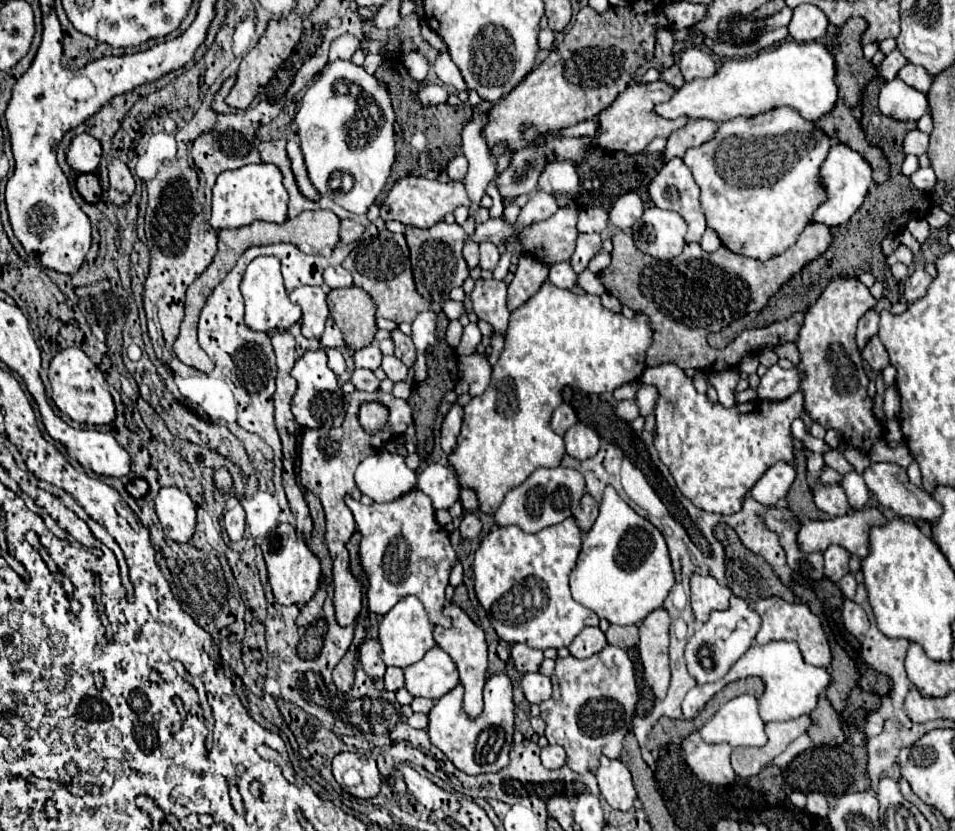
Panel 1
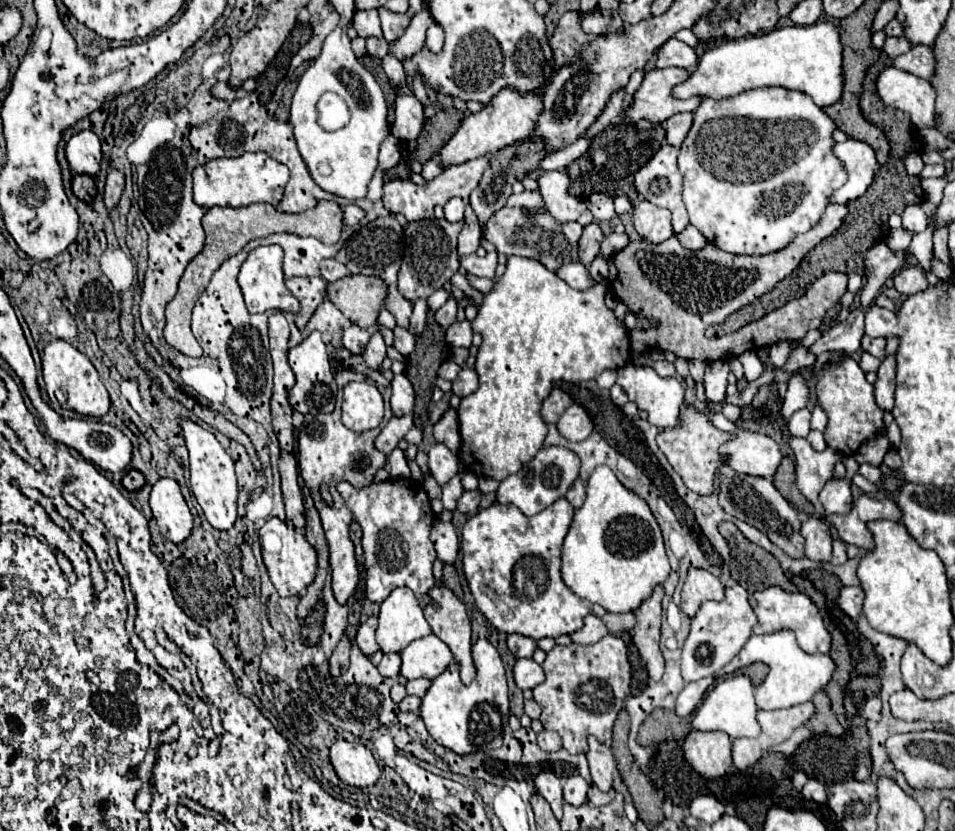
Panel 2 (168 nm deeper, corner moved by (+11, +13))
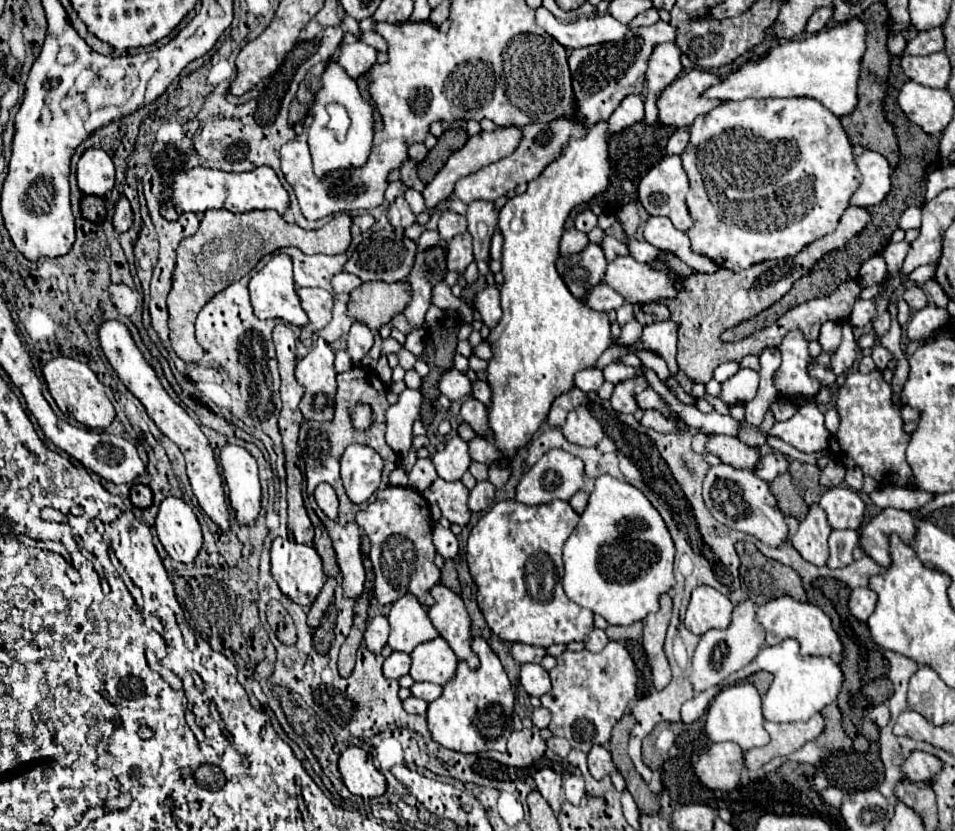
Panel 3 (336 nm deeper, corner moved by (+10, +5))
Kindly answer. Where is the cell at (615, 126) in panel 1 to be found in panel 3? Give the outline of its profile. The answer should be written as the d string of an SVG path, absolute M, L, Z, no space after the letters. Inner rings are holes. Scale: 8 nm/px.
M690 70L682 76L678 76L670 86L666 86L658 100L658 118L666 126L690 126L696 116L710 112L720 102L718 100L706 100L702 98L702 92L720 82L716 74L710 74L706 70Z

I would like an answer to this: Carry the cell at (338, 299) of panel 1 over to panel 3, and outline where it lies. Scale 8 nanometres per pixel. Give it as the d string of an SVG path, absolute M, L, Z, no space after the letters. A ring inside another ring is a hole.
M366 282L350 292L348 314L356 322L362 322L370 326L372 332L376 332L380 326L388 324L396 314L404 312L408 300L410 294L406 282Z

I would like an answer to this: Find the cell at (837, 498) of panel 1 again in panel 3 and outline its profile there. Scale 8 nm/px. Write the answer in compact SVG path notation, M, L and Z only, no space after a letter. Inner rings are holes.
M844 486L826 490L820 498L820 506L828 514L828 522L832 528L858 530L866 512L866 506L858 492Z

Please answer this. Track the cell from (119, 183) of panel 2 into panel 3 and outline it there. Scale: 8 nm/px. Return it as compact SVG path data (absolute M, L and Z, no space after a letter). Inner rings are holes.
M122 194L116 202L116 208L114 208L114 228L118 232L124 232L128 230L132 224L132 210L130 210L130 202L126 200L126 196Z

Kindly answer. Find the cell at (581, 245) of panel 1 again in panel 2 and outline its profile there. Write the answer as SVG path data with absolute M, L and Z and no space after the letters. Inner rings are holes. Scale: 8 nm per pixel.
M595 222L585 226L585 232L581 236L581 246L579 246L579 256L585 266L589 266L593 262L593 258L599 254L603 238L605 238L605 234Z

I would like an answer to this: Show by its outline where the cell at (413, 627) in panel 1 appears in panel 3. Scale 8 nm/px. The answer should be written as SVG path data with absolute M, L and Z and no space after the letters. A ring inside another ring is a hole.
M404 594L392 604L388 612L388 622L388 646L396 652L410 654L418 644L424 644L438 636L426 614L426 608L418 602L418 598L414 598L414 594Z

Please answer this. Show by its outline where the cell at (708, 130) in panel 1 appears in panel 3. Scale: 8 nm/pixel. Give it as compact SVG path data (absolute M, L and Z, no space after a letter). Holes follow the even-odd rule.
M680 128L680 130L676 130L676 132L670 136L670 140L668 140L666 154L680 156L682 152L684 152L686 144L688 144L688 138L690 138L688 128Z

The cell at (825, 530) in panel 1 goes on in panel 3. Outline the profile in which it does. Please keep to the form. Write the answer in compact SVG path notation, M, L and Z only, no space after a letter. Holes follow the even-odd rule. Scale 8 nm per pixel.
M884 508L878 516L870 518L868 524L860 530L860 548L874 558L882 568L890 566L890 554L888 554L888 534L898 534L906 544L916 534L914 518L896 508Z

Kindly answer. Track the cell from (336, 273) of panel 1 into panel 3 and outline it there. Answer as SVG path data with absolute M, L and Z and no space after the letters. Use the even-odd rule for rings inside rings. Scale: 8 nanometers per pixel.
M338 272L332 278L332 288L334 288L336 294L348 294L360 284L362 284L362 280L358 276L354 276L354 274L348 274L348 272Z

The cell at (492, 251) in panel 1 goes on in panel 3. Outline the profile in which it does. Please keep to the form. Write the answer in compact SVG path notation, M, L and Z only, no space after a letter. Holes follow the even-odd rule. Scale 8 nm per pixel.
M470 232L454 236L452 240L446 242L446 248L448 248L448 258L446 258L448 260L448 270L454 270L454 272L462 274L466 270L466 266L474 260Z

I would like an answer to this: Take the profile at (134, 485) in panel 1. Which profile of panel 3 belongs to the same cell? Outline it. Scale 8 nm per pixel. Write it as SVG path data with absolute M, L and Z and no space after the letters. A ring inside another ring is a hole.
M134 484L130 488L130 500L138 508L148 508L152 504L152 492L146 484Z

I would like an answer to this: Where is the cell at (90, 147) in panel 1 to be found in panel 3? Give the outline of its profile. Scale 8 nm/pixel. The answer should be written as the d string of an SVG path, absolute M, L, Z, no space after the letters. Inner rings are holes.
M88 148L76 166L78 188L84 194L106 196L114 186L114 164L100 148Z

